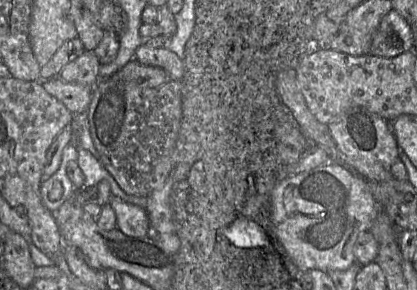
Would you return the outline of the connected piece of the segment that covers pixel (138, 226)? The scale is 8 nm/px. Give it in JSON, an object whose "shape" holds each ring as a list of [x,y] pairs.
{"shape":[[[111,195],[109,202],[115,212],[116,228],[129,237],[146,237],[149,231],[149,218],[146,209],[123,201]]]}

